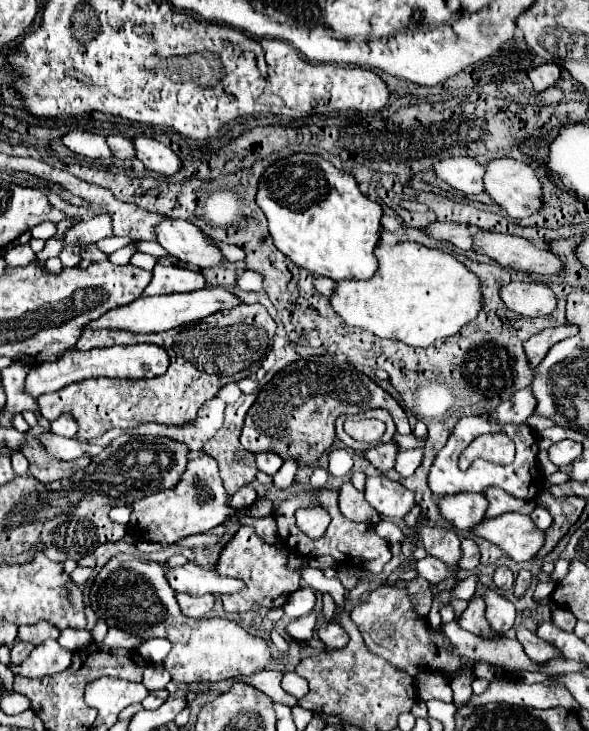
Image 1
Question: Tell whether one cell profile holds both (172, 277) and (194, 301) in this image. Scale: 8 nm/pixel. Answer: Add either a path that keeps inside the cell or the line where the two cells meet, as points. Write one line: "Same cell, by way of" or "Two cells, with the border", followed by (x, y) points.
Two cells, with the border (143, 295), (158, 296), (176, 293), (187, 293), (206, 288)

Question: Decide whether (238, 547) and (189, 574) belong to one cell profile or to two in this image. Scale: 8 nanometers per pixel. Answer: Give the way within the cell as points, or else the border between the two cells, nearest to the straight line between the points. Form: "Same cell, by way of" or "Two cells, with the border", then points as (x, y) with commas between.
Two cells, with the border (215, 570), (216, 573), (221, 573), (221, 576), (228, 576), (245, 582), (244, 590), (238, 591), (238, 593), (236, 594), (222, 595)

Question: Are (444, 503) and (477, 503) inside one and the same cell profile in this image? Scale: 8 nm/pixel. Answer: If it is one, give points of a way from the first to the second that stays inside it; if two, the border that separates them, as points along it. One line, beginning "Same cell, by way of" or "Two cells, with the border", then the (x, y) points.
Same cell, by way of (475, 497)

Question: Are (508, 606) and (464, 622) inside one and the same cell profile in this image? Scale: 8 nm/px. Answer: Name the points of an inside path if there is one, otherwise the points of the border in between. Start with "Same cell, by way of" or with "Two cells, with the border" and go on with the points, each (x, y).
Two cells, with the border (475, 596), (481, 596), (482, 601), (485, 603), (484, 615), (489, 621), (490, 627), (494, 631), (504, 634)

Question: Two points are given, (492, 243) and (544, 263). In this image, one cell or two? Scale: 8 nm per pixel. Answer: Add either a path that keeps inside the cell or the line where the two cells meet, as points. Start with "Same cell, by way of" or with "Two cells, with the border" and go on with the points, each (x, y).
Same cell, by way of (518, 250)

